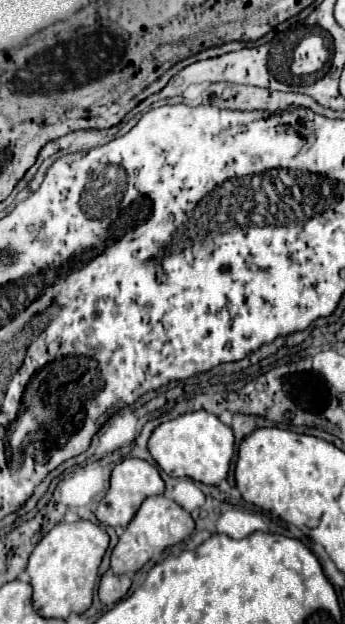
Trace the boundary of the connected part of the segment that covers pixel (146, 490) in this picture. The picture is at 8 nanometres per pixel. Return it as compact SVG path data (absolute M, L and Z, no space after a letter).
M125 458L121 464L117 464L113 468L113 472L111 472L111 488L109 488L107 496L99 502L95 516L105 526L113 526L113 528L121 526L121 528L125 528L133 520L135 512L139 510L139 506L143 504L145 498L157 496L157 494L163 494L163 492L165 492L165 482L163 482L159 470L153 464L149 464L145 460L139 460L139 458Z

